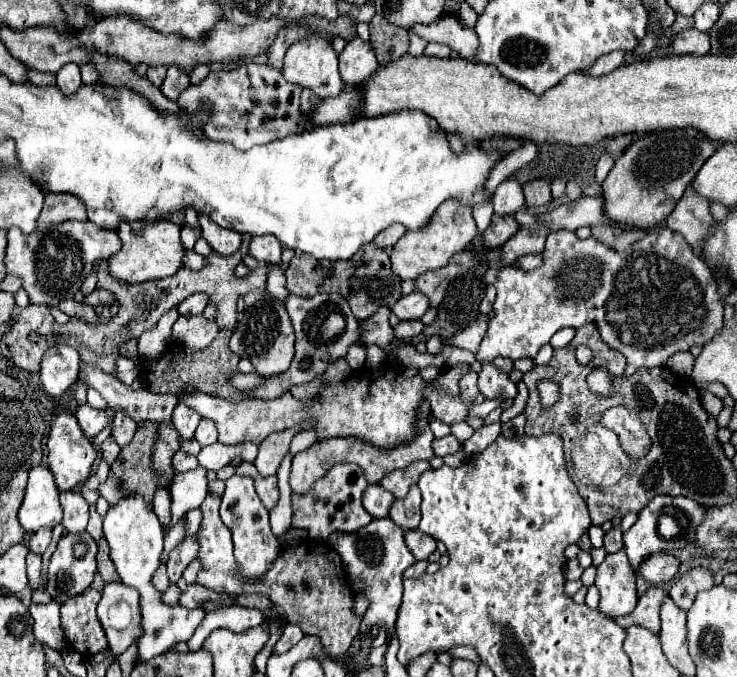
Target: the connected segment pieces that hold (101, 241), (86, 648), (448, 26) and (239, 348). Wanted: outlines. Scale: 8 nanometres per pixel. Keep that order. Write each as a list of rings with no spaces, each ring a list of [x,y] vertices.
[[[64,221],[58,223],[52,231],[68,235],[78,243],[78,249],[82,251],[82,265],[78,269],[78,275],[90,273],[92,261],[108,259],[120,249],[118,233],[110,229],[100,229],[92,221]]]
[[[90,587],[86,589],[86,593],[74,597],[74,601],[66,601],[60,607],[64,635],[70,647],[84,657],[92,657],[108,649],[106,633],[96,617],[98,601],[100,601],[100,591]]]
[[[450,15],[440,17],[430,27],[426,25],[426,27],[418,27],[412,31],[418,33],[426,41],[448,45],[462,59],[474,59],[480,47],[476,31],[468,29],[458,17],[450,17]]]
[[[266,297],[256,305],[250,305],[236,323],[236,329],[230,339],[230,349],[240,359],[248,359],[254,365],[254,373],[260,377],[272,377],[284,373],[294,357],[294,331],[290,317],[286,317],[282,301]]]

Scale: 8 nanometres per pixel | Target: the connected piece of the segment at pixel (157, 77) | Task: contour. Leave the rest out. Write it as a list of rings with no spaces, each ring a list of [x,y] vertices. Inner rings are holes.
[[[158,65],[158,67],[148,67],[148,73],[146,73],[148,81],[150,81],[152,85],[156,85],[156,87],[162,85],[164,75],[166,75],[166,67],[162,67],[162,65]]]

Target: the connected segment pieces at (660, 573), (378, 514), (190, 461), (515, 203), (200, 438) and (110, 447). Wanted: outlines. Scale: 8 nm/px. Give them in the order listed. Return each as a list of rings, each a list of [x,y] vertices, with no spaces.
[[[654,553],[640,563],[636,575],[652,585],[658,585],[672,581],[678,575],[678,569],[680,569],[680,561],[674,555]]]
[[[368,485],[364,493],[364,507],[374,519],[384,519],[390,513],[390,507],[394,503],[394,497],[386,493],[384,489],[378,489],[378,485]]]
[[[178,451],[174,457],[172,457],[172,465],[176,471],[190,471],[190,469],[196,469],[198,463],[196,463],[196,457],[190,457],[182,451]]]
[[[504,181],[496,193],[494,193],[494,213],[500,215],[500,217],[506,217],[506,215],[514,215],[516,211],[522,209],[524,205],[524,193],[522,193],[522,187],[518,181]]]
[[[202,419],[198,429],[196,429],[196,435],[194,439],[200,443],[200,447],[206,447],[206,445],[212,445],[218,441],[218,431],[216,431],[216,425],[214,421],[206,421]]]
[[[108,437],[104,443],[102,443],[102,455],[108,463],[114,463],[120,455],[120,445],[114,441],[114,437]]]

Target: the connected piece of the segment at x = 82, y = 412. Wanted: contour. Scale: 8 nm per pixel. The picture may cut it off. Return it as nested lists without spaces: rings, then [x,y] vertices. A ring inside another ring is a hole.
[[[86,403],[78,405],[74,415],[76,415],[76,419],[78,419],[78,423],[80,423],[80,427],[88,439],[94,439],[104,427],[110,425],[110,419],[108,419],[104,409],[94,409]]]

